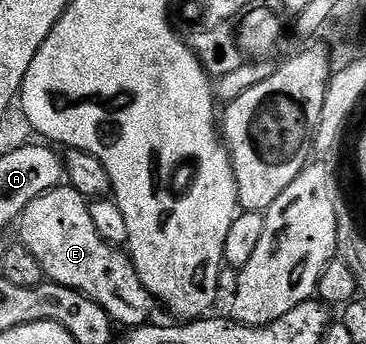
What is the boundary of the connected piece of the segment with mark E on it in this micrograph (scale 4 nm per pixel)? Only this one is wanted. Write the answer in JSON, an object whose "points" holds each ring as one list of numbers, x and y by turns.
{"points":[[61,184,54,190,48,190,42,196,35,198,20,215,18,219,19,241,30,252,34,252,34,256,38,256,38,262,42,264,47,281,57,282,66,288,74,288,90,296,90,300,98,303,112,317,113,323,121,327,124,325,124,328,163,323,166,317,165,311,157,302,156,297,142,284,131,257,119,245,108,243,98,234,89,203,89,199,83,198,73,186,67,184]]}

